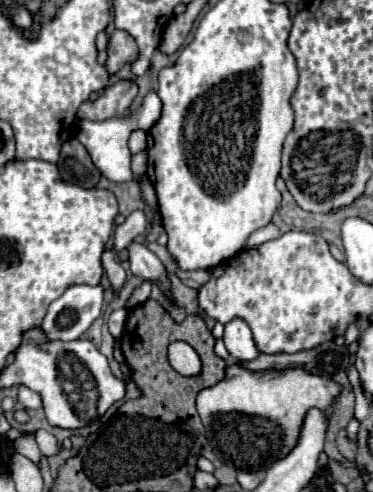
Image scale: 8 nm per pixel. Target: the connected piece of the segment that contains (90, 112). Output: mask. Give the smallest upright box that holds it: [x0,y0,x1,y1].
[77,81,137,121]

